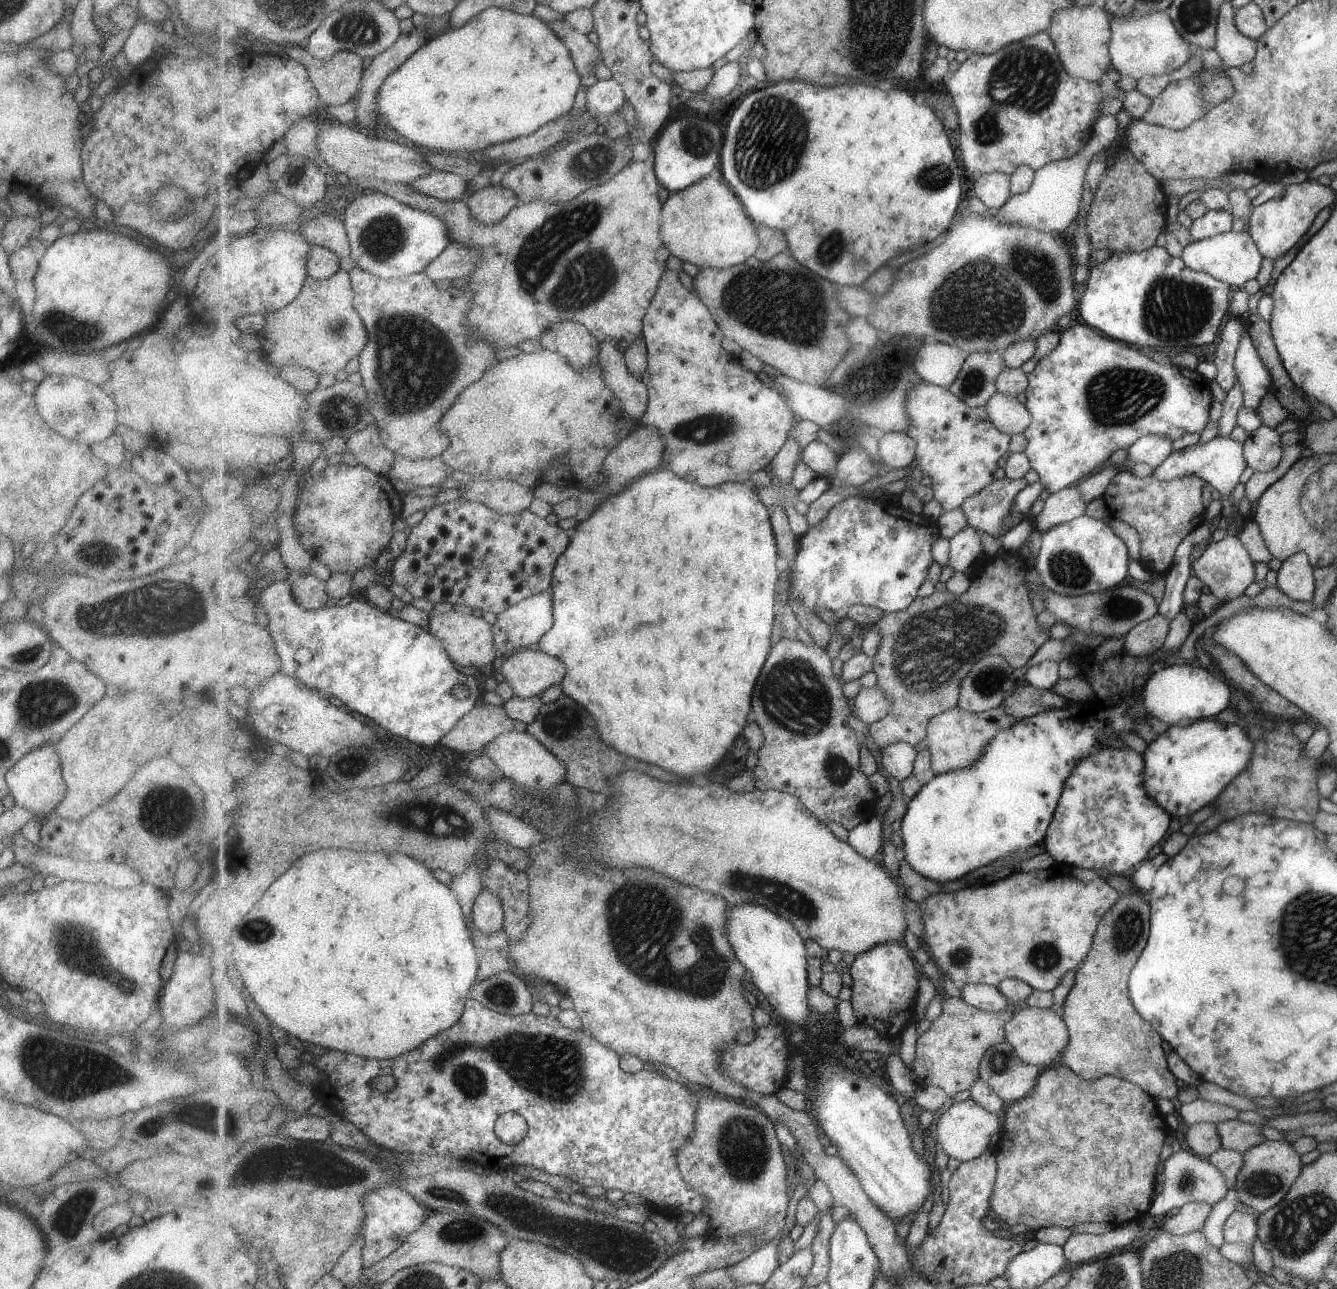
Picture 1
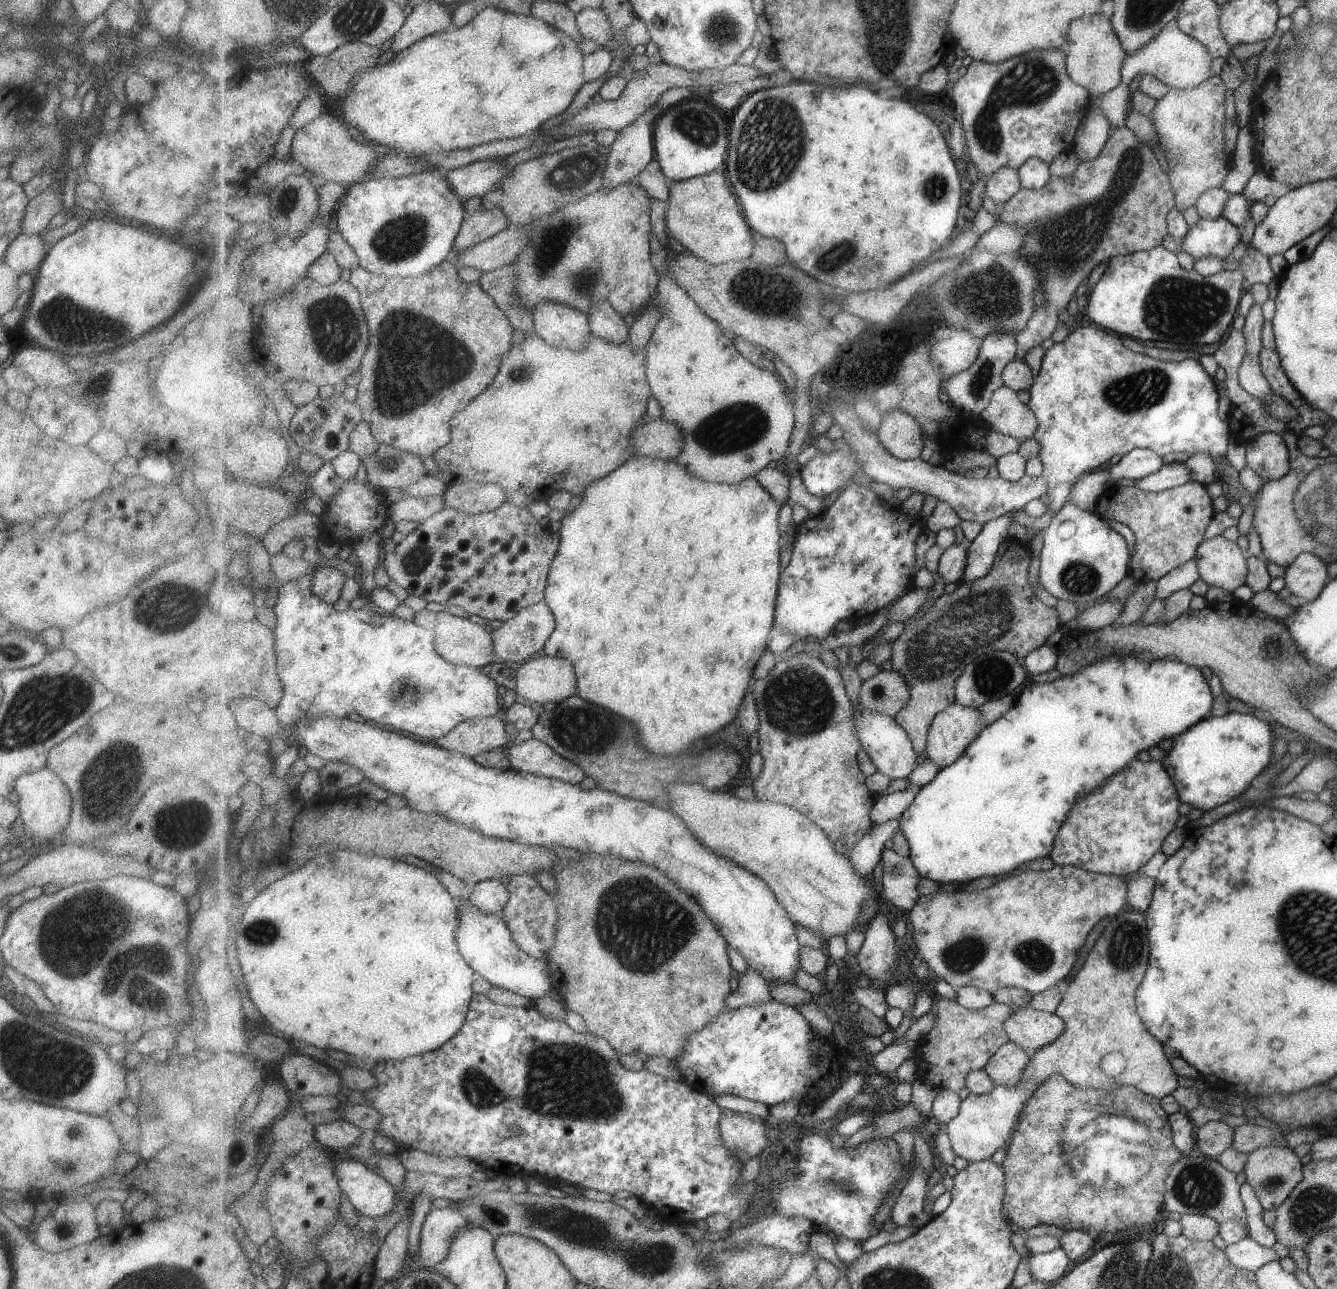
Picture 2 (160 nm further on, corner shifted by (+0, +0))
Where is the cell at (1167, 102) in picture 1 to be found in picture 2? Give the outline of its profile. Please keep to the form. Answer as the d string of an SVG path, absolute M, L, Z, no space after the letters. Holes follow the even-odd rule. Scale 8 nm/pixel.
M1213 75L1190 89L1169 89L1152 108L1150 117L1166 158L1179 212L1194 206L1204 190L1219 187L1232 165L1233 151L1229 155L1223 151L1225 90L1219 75Z

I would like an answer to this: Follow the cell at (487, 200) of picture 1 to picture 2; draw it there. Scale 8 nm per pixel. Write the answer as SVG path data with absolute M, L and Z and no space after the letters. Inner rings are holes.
M497 207L494 209L483 208L480 214L475 214L475 216L471 217L466 216L465 222L460 228L457 238L454 240L451 255L453 254L453 251L464 251L468 248L477 246L480 242L495 236L498 232L504 231L508 226L509 224L506 214Z

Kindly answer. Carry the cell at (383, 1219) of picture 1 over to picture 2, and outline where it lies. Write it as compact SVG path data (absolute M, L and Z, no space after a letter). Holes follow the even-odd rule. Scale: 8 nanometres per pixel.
M355 1158L339 1160L336 1175L342 1191L359 1213L381 1218L396 1205L398 1197L395 1188L365 1163Z

